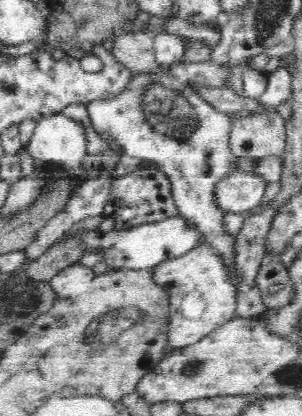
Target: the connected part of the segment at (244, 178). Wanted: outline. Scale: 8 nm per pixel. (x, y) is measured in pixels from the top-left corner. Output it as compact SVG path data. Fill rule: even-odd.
M235 171L228 177L215 183L211 197L223 213L247 213L255 209L261 199L266 185L253 173Z

